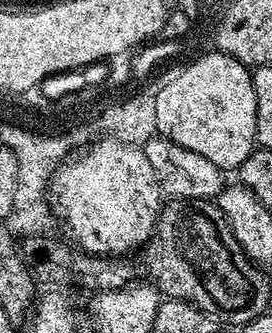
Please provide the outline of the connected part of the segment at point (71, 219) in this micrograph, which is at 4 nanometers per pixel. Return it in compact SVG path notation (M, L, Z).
M107 146L98 147L96 150L91 150L91 154L87 154L87 158L81 159L79 162L64 161L54 174L54 179L50 185L50 197L53 199L53 210L57 215L60 223L67 225L67 230L76 238L78 249L86 252L92 256L127 256L132 252L130 250L138 251L140 247L147 243L151 235L155 232L155 225L159 223L159 212L161 209L161 191L157 179L151 179L151 164L143 162L145 152L135 154L135 150L127 150L127 146Z

